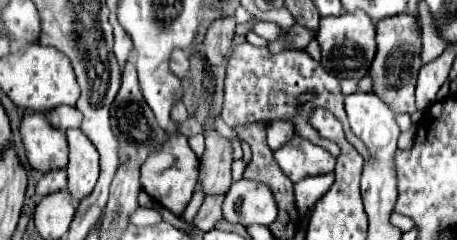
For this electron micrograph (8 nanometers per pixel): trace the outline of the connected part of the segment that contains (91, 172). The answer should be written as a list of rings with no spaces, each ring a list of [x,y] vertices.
[[[66,130],[68,146],[70,146],[70,162],[66,166],[68,174],[68,192],[82,200],[86,198],[98,180],[98,150],[94,150],[94,144],[82,134],[82,130]]]

